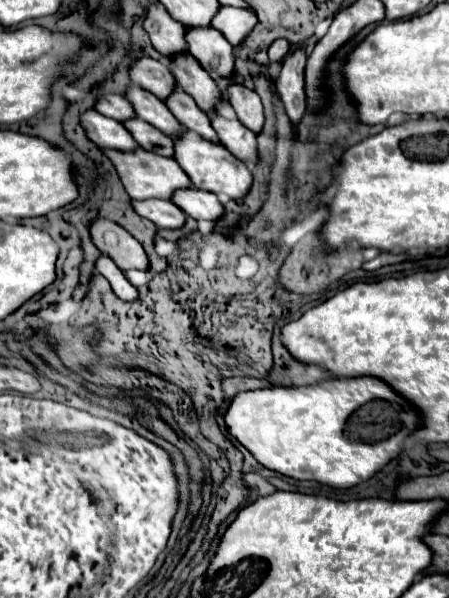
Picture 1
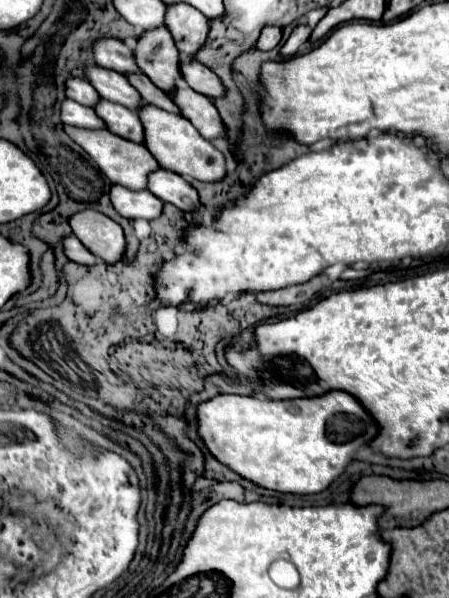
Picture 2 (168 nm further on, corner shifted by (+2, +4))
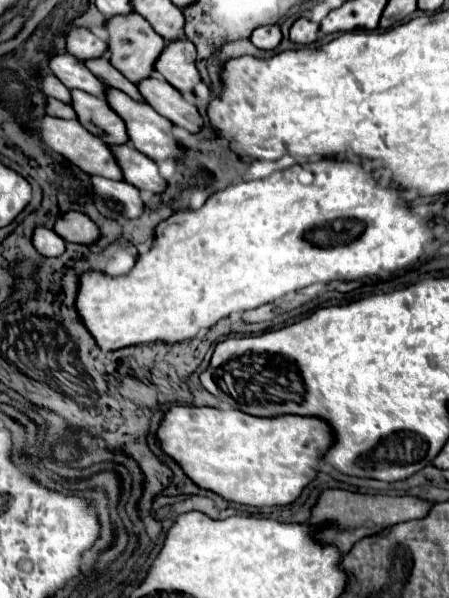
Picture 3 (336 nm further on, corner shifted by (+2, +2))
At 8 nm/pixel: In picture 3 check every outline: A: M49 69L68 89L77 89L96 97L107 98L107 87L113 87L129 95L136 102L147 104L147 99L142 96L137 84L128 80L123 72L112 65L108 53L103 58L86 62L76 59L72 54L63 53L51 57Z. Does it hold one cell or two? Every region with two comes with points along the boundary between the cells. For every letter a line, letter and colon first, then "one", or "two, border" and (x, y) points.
A: two, border (85, 62), (95, 74), (107, 86)

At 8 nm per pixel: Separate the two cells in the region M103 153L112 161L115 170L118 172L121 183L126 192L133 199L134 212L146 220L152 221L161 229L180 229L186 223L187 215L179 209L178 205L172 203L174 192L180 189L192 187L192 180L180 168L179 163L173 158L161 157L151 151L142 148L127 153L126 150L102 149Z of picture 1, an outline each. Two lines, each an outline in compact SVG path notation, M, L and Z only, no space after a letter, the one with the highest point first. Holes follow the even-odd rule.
M122 148L119 150L102 150L114 164L113 166L118 172L119 178L122 181L121 183L133 200L163 199L163 201L170 201L175 191L192 187L192 180L173 158L161 157L161 155L142 148L135 149L131 153L127 153Z
M163 199L133 200L134 212L152 221L161 229L180 229L186 223L187 215L172 201Z

